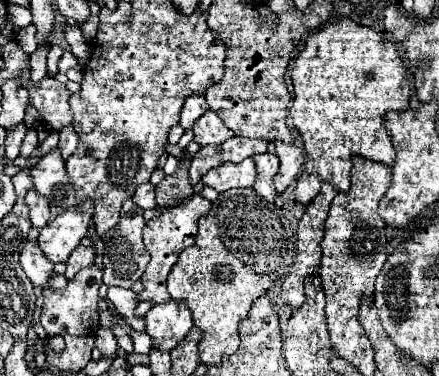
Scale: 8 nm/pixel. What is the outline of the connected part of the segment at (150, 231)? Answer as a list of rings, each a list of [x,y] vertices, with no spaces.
[[[194,194],[190,200],[186,200],[184,204],[178,204],[174,208],[170,208],[168,212],[162,212],[160,216],[152,218],[146,226],[144,226],[144,246],[150,252],[150,264],[146,268],[146,272],[142,274],[142,284],[144,284],[144,292],[140,294],[140,300],[150,300],[154,304],[162,304],[170,300],[170,294],[166,290],[166,278],[172,270],[172,266],[176,264],[180,252],[184,248],[188,248],[190,244],[194,244],[194,232],[196,232],[196,222],[200,216],[204,216],[210,210],[210,202],[206,198],[202,198],[200,194]]]

